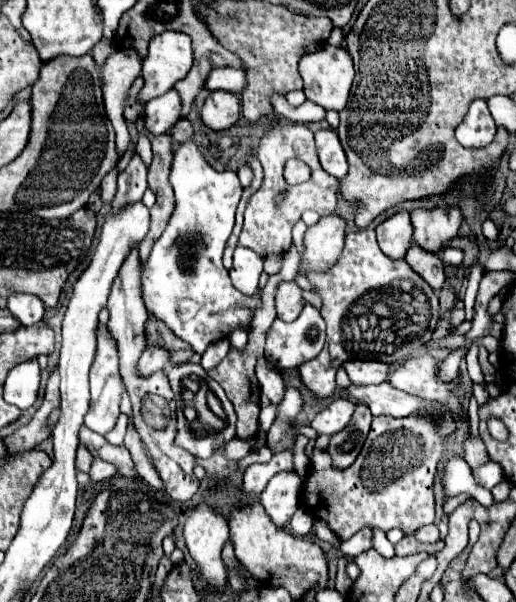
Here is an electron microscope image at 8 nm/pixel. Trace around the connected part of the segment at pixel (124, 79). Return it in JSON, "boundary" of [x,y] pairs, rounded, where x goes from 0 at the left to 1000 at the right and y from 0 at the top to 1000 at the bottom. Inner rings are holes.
{"boundary":[[[258,83],[219,86],[196,113],[200,169],[203,169],[207,193],[227,219],[227,246],[234,249],[234,256],[246,249],[250,239],[250,219],[246,219],[238,183],[242,183],[250,146],[258,133],[269,126],[269,120],[273,120],[273,96]]]}

